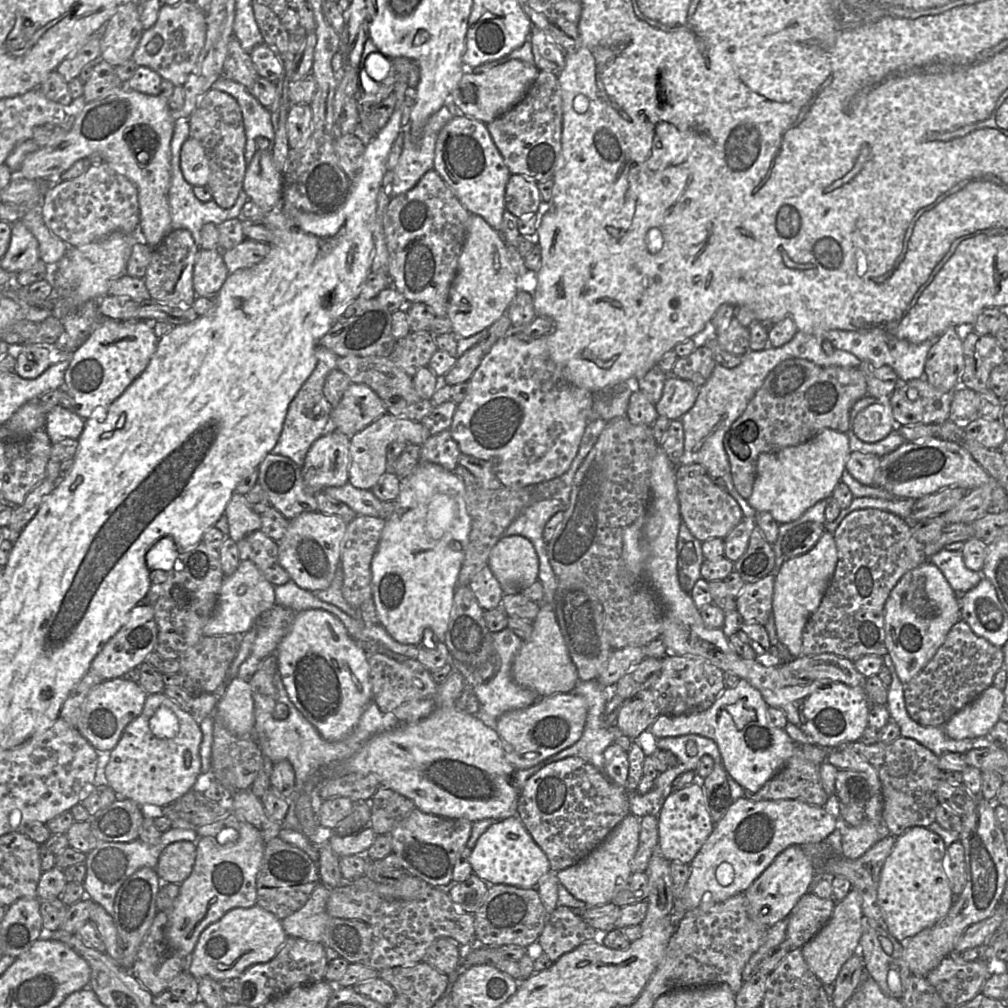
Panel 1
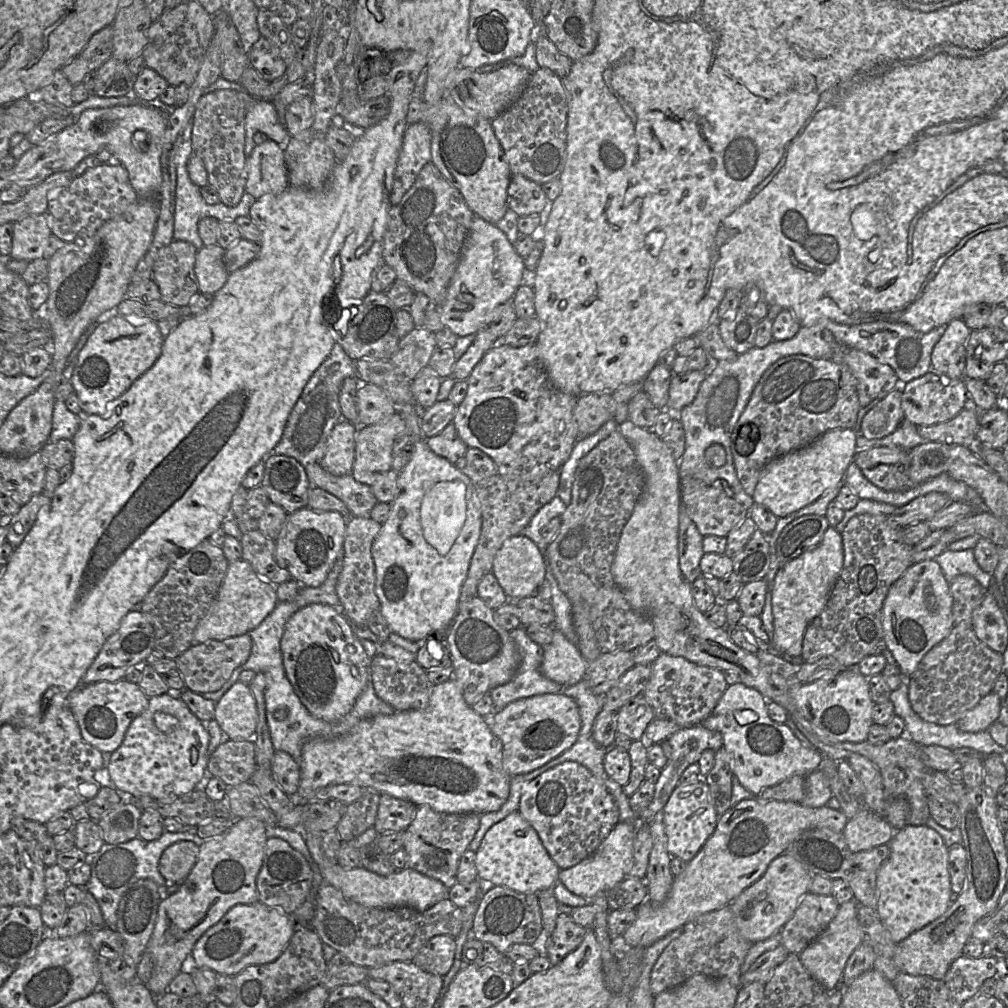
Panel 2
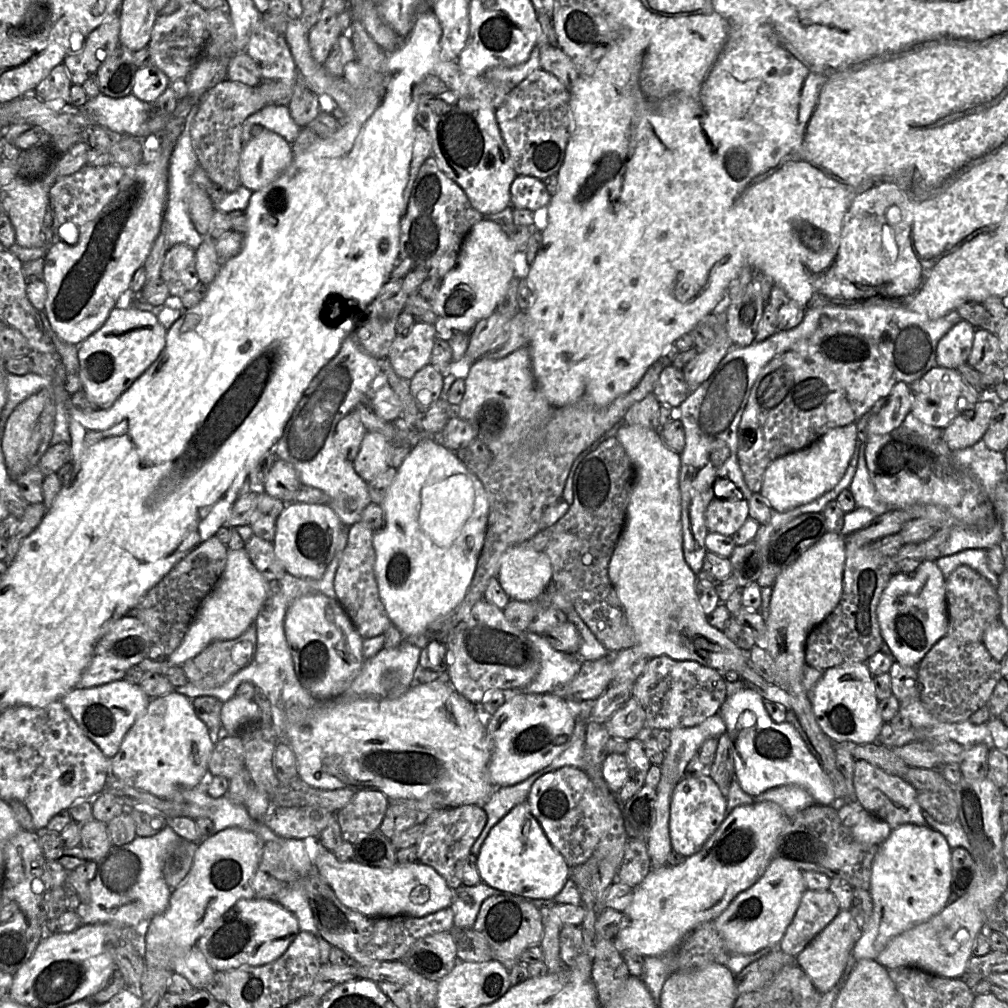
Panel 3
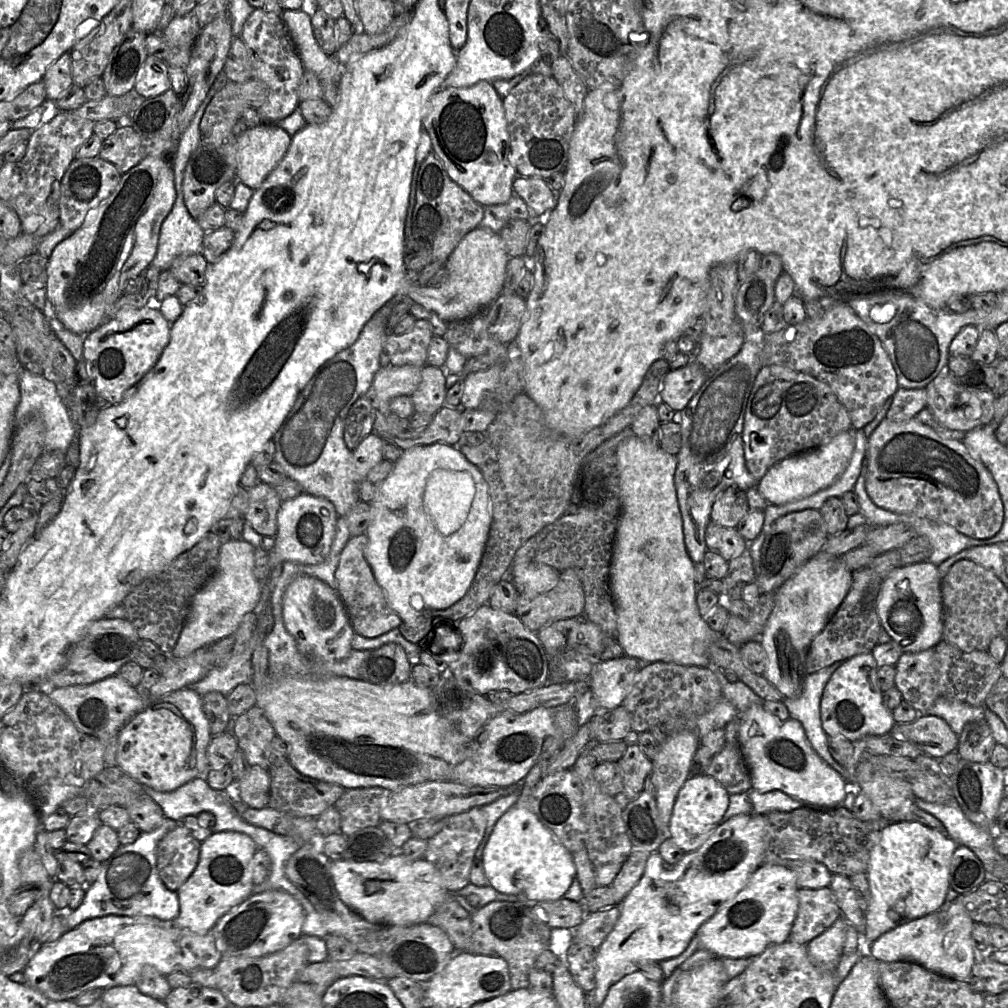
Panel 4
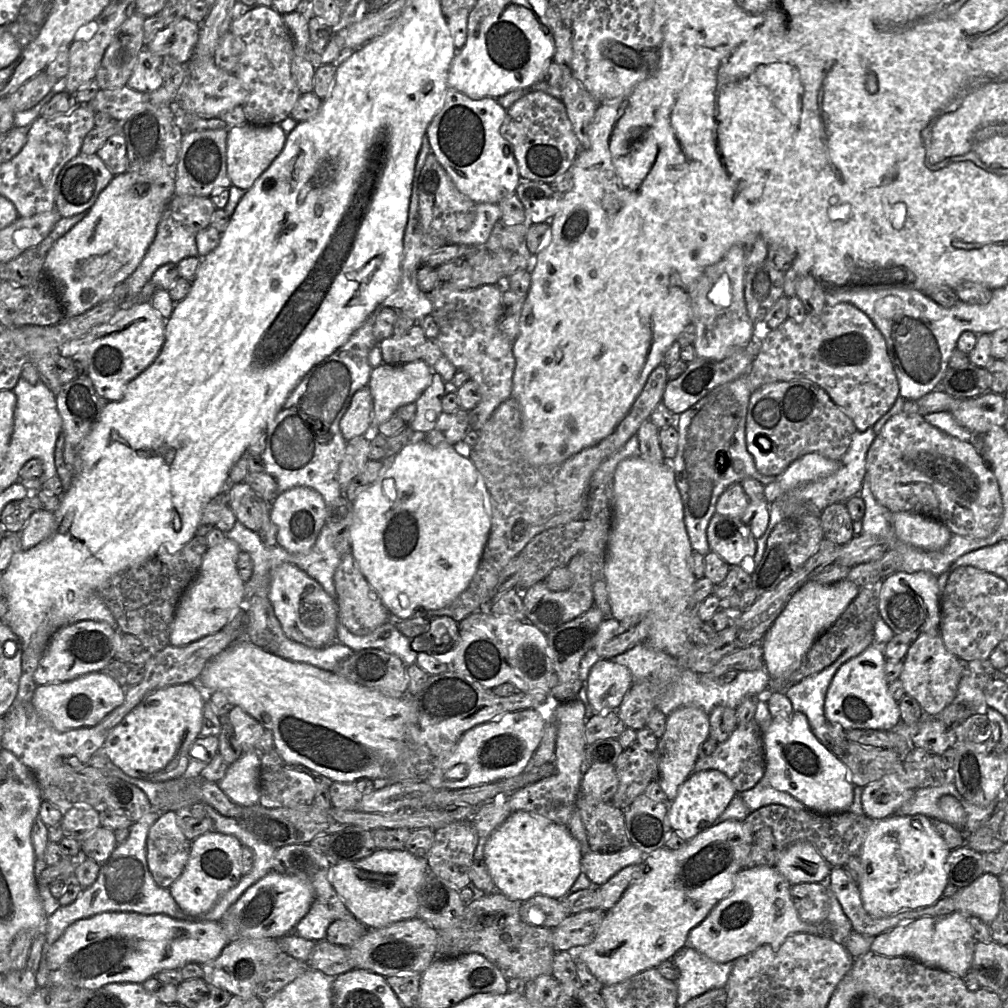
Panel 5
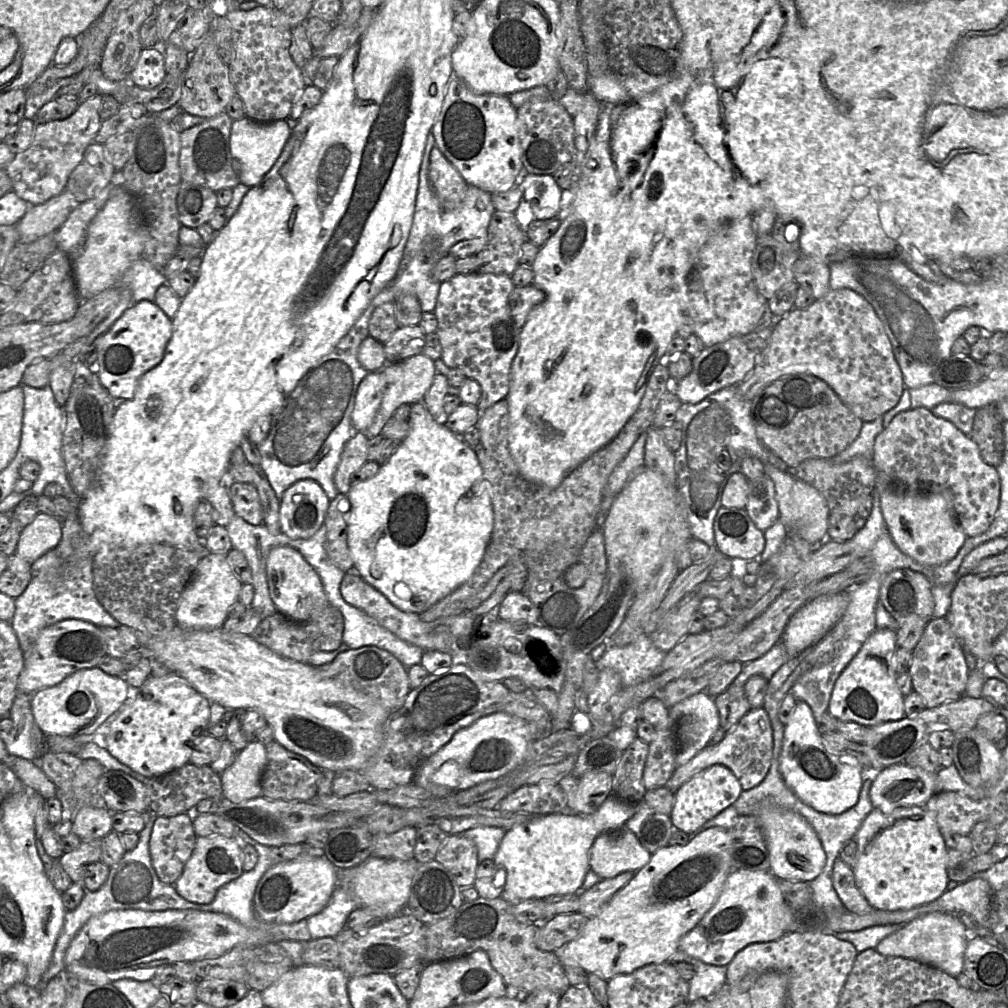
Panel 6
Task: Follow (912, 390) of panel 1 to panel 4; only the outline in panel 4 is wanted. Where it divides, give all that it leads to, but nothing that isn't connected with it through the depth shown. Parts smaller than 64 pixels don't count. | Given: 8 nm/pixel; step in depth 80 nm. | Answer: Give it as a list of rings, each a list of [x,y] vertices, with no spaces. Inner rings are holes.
[[[943,368],[925,387],[926,408],[948,429],[969,432],[975,428],[990,425],[994,417],[994,402],[997,398],[994,391],[967,390],[955,382],[953,375],[949,368]]]

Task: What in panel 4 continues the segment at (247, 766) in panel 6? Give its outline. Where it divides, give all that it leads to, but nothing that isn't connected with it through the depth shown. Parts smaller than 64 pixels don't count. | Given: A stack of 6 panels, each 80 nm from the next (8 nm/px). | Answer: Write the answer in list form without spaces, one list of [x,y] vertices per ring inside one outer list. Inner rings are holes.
[[[250,766],[247,773],[233,782],[232,790],[240,801],[255,809],[262,809],[269,803],[270,775],[260,766]]]

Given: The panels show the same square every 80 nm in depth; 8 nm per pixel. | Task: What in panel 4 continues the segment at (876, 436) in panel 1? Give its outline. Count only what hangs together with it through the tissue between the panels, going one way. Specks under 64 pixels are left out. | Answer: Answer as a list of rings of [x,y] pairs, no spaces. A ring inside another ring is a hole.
[[[899,387],[893,395],[892,404],[885,417],[895,422],[909,420],[926,406],[927,393],[925,388]]]

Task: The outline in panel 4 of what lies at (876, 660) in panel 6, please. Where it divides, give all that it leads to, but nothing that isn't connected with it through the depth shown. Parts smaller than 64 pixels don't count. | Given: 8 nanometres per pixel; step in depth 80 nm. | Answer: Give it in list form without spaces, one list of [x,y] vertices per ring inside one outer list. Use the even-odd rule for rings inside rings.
[[[872,652],[844,661],[827,682],[820,702],[822,727],[827,736],[843,735],[851,742],[868,735],[890,733],[897,724],[893,711],[883,704],[883,692],[877,681],[878,666]]]

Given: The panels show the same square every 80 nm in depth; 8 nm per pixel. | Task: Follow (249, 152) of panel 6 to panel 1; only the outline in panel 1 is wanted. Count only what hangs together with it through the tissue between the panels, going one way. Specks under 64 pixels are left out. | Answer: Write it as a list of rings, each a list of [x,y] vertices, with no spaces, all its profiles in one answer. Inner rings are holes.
[[[271,148],[256,150],[243,181],[242,190],[248,199],[262,211],[270,211],[280,204],[282,184],[283,176],[274,165]]]

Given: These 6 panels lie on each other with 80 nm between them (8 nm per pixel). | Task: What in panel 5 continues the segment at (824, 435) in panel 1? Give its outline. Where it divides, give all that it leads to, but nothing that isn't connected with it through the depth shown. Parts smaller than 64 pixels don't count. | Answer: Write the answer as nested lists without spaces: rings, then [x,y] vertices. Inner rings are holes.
[[[809,453],[792,462],[788,468],[764,487],[765,499],[771,503],[799,485],[835,473],[840,460],[827,458],[819,453]]]

